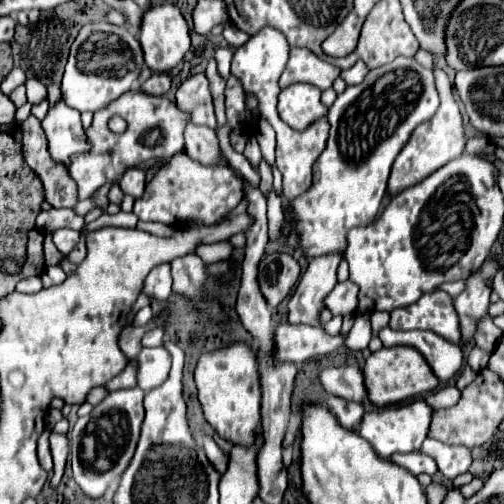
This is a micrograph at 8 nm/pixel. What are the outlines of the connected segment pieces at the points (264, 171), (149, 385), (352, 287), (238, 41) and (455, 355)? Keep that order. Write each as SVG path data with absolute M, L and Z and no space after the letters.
M264 160L260 164L260 190L264 192L264 196L268 196L272 190L272 172Z
M164 346L144 348L138 360L138 384L144 392L160 386L170 372L170 354L166 354Z
M350 280L338 282L334 290L326 296L326 308L336 316L346 316L354 314L358 308L358 286Z
M226 22L224 24L224 38L226 38L226 42L230 44L230 46L234 46L234 48L238 48L238 46L242 46L242 44L246 44L248 42L248 34L244 34L242 30L238 30L238 28L234 28L230 22Z
M386 326L378 332L378 338L388 348L398 346L398 344L410 344L416 350L420 350L442 384L450 382L464 366L462 346L442 340L434 332L426 332L426 330L422 330L422 332L394 332Z

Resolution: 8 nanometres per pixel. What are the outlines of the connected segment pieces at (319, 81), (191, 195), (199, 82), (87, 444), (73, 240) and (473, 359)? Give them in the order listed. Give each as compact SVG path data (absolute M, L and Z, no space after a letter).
M292 48L290 60L280 78L280 88L288 88L290 84L296 84L296 82L306 82L306 84L318 86L320 90L326 90L334 84L338 76L340 76L340 70L336 66L320 60L308 48Z
M180 152L166 162L158 174L148 182L144 194L134 204L134 214L140 220L152 220L162 224L178 224L198 220L206 226L218 224L224 214L234 210L242 200L242 178L226 164L202 166L188 154Z
M204 72L190 76L176 92L176 104L184 112L192 114L194 124L202 124L216 130L214 104L210 94L210 82Z
M140 388L110 392L108 398L104 398L98 406L94 406L92 414L78 418L74 428L68 432L74 480L86 496L100 498L106 492L112 478L122 476L122 472L128 468L144 420L142 398L144 392Z
M60 228L52 232L52 240L62 254L68 254L80 242L80 232L70 230L70 228Z
M474 346L466 362L468 362L468 366L470 366L474 372L480 372L480 370L484 370L484 368L486 368L486 364L488 364L488 358L490 358L490 354L488 354L486 350L482 350L482 348Z

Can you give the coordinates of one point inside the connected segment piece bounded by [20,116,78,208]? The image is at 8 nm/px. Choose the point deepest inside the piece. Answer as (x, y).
(61, 192)

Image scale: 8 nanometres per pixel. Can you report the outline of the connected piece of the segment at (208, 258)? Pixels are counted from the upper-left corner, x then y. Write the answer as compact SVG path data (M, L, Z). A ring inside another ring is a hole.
M228 242L198 244L196 254L198 254L206 264L214 264L214 262L220 262L220 260L230 258L230 254L232 254L232 244L228 244Z

